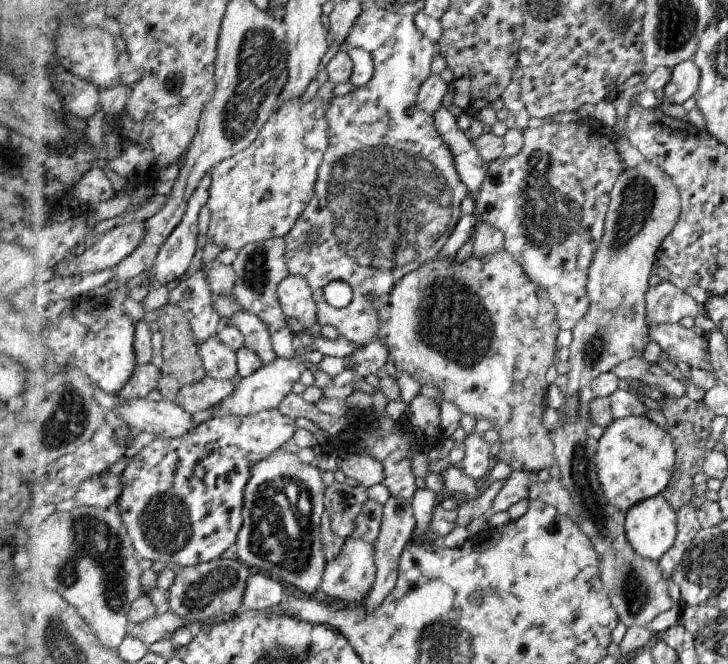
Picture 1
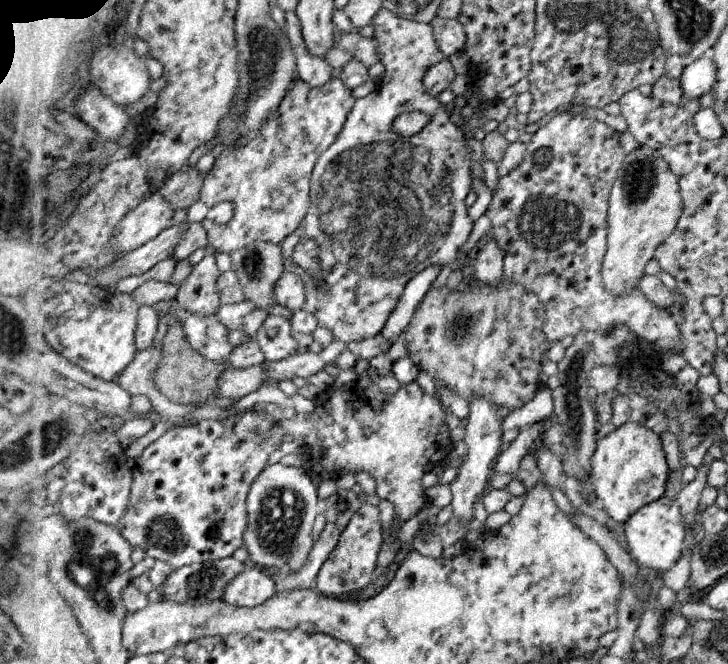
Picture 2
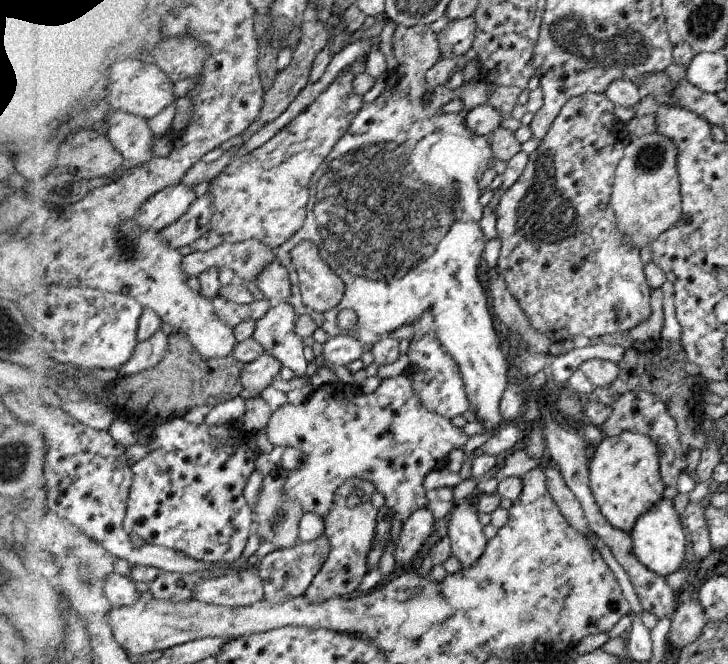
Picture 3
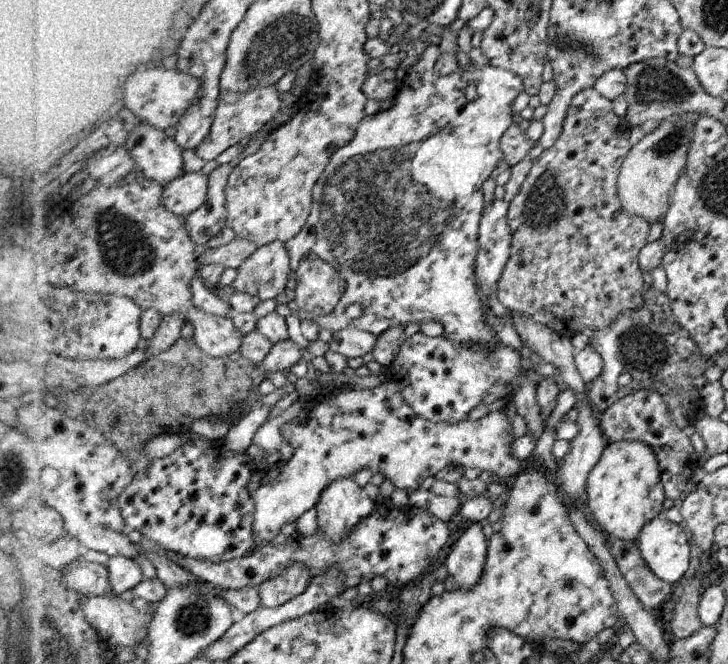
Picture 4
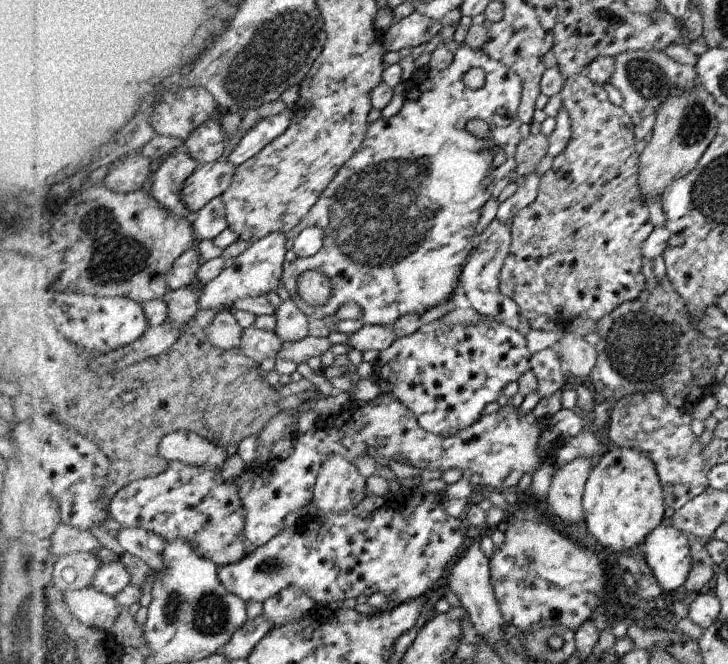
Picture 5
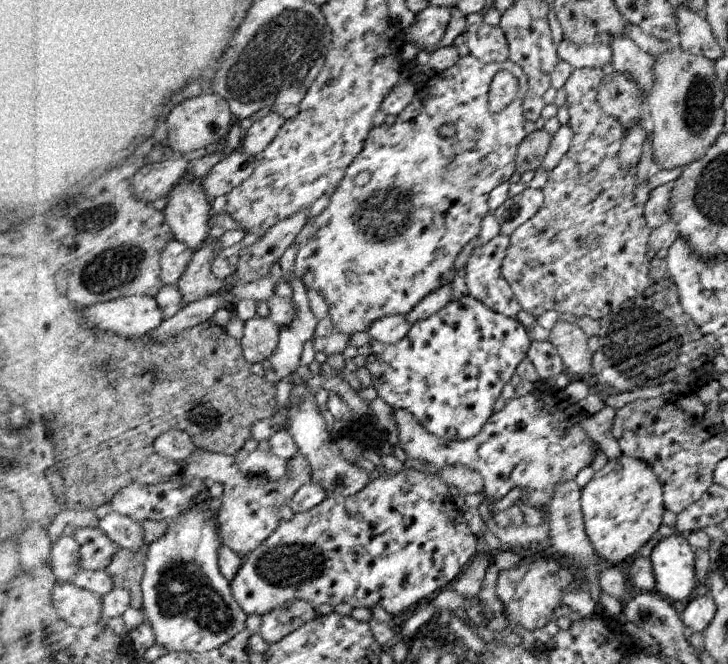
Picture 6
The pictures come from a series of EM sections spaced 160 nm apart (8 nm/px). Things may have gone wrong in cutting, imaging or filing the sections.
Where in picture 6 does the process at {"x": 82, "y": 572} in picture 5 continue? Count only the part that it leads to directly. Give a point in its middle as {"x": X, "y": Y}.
{"x": 67, "y": 562}

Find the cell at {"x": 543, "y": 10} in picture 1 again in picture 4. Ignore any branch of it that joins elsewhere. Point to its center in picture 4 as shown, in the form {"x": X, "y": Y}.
{"x": 602, "y": 19}

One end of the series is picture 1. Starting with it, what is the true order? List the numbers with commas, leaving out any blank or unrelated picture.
1, 2, 3, 4, 5, 6

